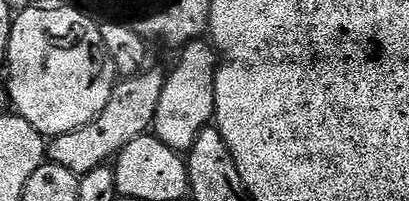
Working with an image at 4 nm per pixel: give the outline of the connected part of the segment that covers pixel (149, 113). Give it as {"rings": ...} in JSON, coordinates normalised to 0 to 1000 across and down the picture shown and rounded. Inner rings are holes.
{"rings":[[[355,343],[337,373],[296,388],[274,448],[259,542],[249,542],[240,587],[171,662],[125,677],[112,731],[115,786],[171,841],[188,881],[218,871],[230,841],[281,796],[293,751],[308,741],[308,721],[318,721],[318,701],[374,647],[403,388],[399,348],[391,358],[369,343]]]}

